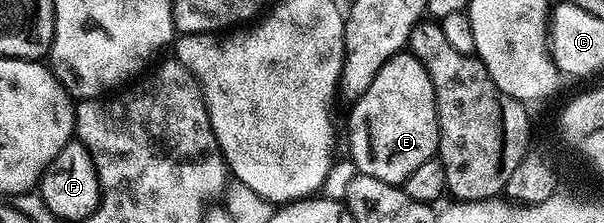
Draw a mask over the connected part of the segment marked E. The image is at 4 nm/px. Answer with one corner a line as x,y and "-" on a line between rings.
403,50
388,58
388,62
380,66
380,74
372,78
372,86
368,86
368,90
364,90
364,94
357,97
353,104
346,140
350,143
350,160
358,167
355,169
361,175
402,186
405,185
408,174
412,174
412,170
424,166
424,162
435,159
438,151
437,98
434,96
428,70
411,51

